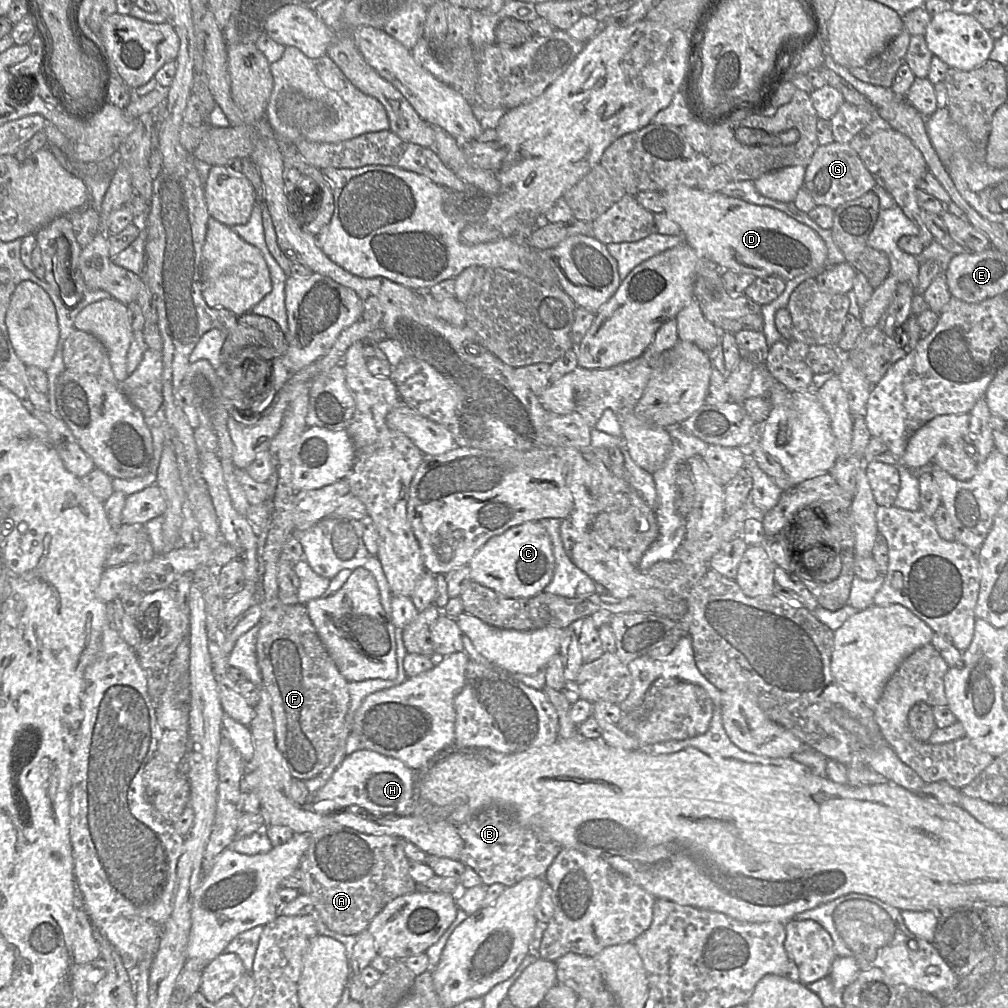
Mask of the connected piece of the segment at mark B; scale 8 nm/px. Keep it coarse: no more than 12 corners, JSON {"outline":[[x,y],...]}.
{"outline":[[489,806],[457,826],[488,887],[544,877],[562,847]]}

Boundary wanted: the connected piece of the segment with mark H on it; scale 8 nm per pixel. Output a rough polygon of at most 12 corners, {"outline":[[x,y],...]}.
{"outline":[[362,749],[311,795],[337,809],[412,815],[414,770]]}

